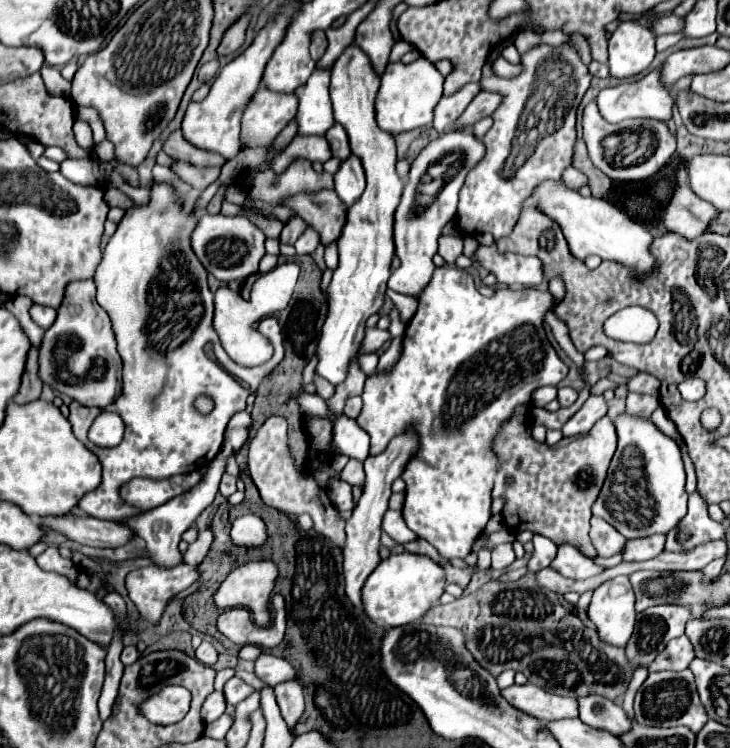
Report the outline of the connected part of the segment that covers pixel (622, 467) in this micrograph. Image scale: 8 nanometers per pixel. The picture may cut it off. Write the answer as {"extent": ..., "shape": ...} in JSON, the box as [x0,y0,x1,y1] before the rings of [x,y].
{"extent":[593,412,687,540],"shape":[[[623,412],[613,422],[619,446],[607,470],[605,484],[593,504],[593,516],[615,526],[627,540],[667,534],[687,514],[685,470],[679,446],[649,418]]]}

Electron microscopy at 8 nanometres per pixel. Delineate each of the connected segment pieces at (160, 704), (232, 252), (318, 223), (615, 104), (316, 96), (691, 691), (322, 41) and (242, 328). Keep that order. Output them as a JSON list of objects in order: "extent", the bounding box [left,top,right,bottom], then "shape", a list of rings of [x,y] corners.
[{"extent":[141,686,191,724],"shape":[[[167,686],[159,694],[155,694],[155,698],[143,702],[141,710],[149,722],[175,724],[187,714],[189,702],[191,702],[191,694],[187,688]]]},{"extent":[191,214,267,282],"shape":[[[205,214],[193,230],[191,246],[209,274],[213,274],[217,280],[231,282],[259,272],[259,260],[265,256],[265,240],[267,236],[263,230],[243,216]]]},{"extent":[285,190,347,246],"shape":[[[323,190],[319,194],[299,194],[295,198],[289,198],[285,206],[295,208],[297,214],[309,222],[311,228],[317,230],[319,242],[323,246],[329,246],[331,242],[337,242],[341,236],[341,230],[345,226],[345,212],[347,206],[343,200],[331,190]]]},{"extent":[597,68,673,122],"shape":[[[657,68],[639,80],[623,82],[613,88],[603,88],[597,96],[597,106],[599,106],[601,116],[607,122],[621,122],[627,118],[659,118],[661,122],[667,122],[671,118],[673,98],[669,96],[667,88],[661,84],[661,74]]]},{"extent":[295,70,335,136],"shape":[[[315,70],[307,86],[295,92],[299,98],[297,110],[299,134],[323,136],[327,132],[327,126],[335,122],[329,98],[329,76],[331,76],[329,70]]]},{"extent":[635,670,707,732],"shape":[[[663,670],[663,672],[649,672],[647,680],[635,694],[635,720],[643,726],[687,726],[693,732],[699,732],[699,726],[707,722],[705,708],[699,700],[693,672],[681,670]]]},{"extent":[311,30,327,62],"shape":[[[323,30],[313,32],[313,36],[311,36],[311,58],[313,58],[315,62],[325,54],[325,48],[327,48],[325,32],[323,32]]]},{"extent":[215,262,299,366],"shape":[[[289,262],[289,264],[275,266],[269,274],[261,274],[253,285],[250,300],[243,300],[241,294],[229,290],[227,286],[221,286],[215,292],[215,330],[219,334],[219,340],[225,348],[225,352],[235,362],[239,362],[243,366],[257,366],[257,364],[263,364],[269,360],[273,348],[267,342],[267,338],[263,338],[259,332],[255,332],[253,324],[259,322],[263,316],[283,310],[289,304],[291,294],[297,284],[297,276],[299,276],[299,266]]]}]

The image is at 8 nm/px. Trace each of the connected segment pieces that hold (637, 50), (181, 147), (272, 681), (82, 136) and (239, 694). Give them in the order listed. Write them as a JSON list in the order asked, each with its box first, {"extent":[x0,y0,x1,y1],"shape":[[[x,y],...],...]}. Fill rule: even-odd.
[{"extent":[609,22,655,78],"shape":[[[621,22],[609,36],[609,68],[615,78],[631,78],[647,70],[655,58],[655,34],[637,22]]]},{"extent":[163,128,225,166],"shape":[[[181,128],[179,130],[173,130],[165,142],[163,142],[163,152],[169,154],[171,158],[177,158],[177,160],[183,160],[183,162],[189,162],[189,164],[195,164],[195,166],[223,166],[225,160],[219,158],[219,154],[215,152],[209,152],[209,150],[201,150],[193,144],[189,144],[183,134],[181,134]]]},{"extent":[255,654,295,686],"shape":[[[261,654],[255,660],[255,674],[263,682],[267,682],[269,686],[275,686],[275,684],[279,684],[279,682],[283,682],[287,678],[295,678],[293,666],[287,660],[277,658],[273,654]]]},{"extent":[73,120,95,148],"shape":[[[77,120],[75,122],[75,126],[73,126],[73,130],[75,130],[75,138],[77,138],[77,142],[83,146],[83,148],[87,148],[87,146],[95,146],[95,142],[93,142],[93,138],[91,138],[91,128],[89,128],[89,122],[85,122],[85,120]]]},{"extent":[223,676,253,704],"shape":[[[233,676],[231,680],[227,680],[225,682],[225,686],[223,686],[223,694],[225,694],[225,700],[227,700],[227,704],[239,704],[243,698],[247,698],[249,694],[253,692],[253,688],[249,686],[249,684],[245,684],[241,678],[237,678],[237,676]]]}]

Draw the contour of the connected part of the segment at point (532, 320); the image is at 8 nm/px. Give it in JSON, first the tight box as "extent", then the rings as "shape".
{"extent":[357,266,567,560],"shape":[[[441,266],[435,268],[435,274],[431,278],[431,286],[427,286],[427,290],[423,292],[423,298],[419,298],[419,308],[415,312],[415,316],[411,318],[411,322],[407,324],[405,330],[405,340],[403,340],[403,354],[397,362],[397,366],[393,368],[393,372],[389,374],[381,374],[381,376],[369,376],[365,382],[365,390],[363,390],[363,410],[357,418],[357,424],[371,436],[371,454],[379,454],[385,450],[387,442],[395,436],[405,432],[407,428],[415,428],[419,434],[419,452],[415,454],[415,458],[411,458],[411,464],[407,464],[407,470],[403,472],[403,480],[407,484],[405,490],[405,506],[403,506],[403,520],[407,524],[409,530],[417,532],[419,538],[431,542],[445,560],[451,558],[465,558],[471,550],[471,544],[479,538],[479,534],[483,532],[487,520],[491,518],[491,488],[493,488],[493,478],[495,478],[495,470],[497,470],[497,458],[491,452],[491,442],[493,436],[499,432],[499,426],[511,418],[515,406],[519,404],[527,404],[531,400],[531,392],[539,386],[557,386],[565,376],[567,376],[567,366],[559,360],[557,352],[553,350],[553,346],[549,344],[545,330],[543,330],[543,316],[547,310],[553,310],[553,302],[551,302],[551,294],[549,292],[539,292],[539,290],[497,290],[495,296],[485,298],[477,292],[473,276],[467,270],[459,270],[455,266]]]}

